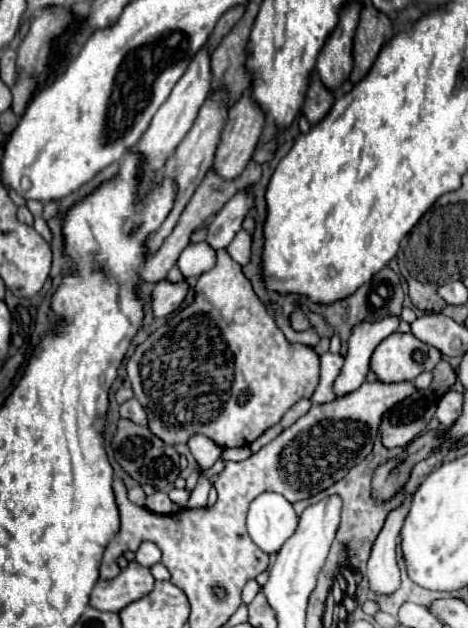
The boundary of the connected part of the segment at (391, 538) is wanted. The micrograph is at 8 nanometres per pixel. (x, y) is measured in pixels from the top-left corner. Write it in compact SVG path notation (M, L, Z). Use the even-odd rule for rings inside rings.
M408 503L392 511L380 531L370 561L368 561L368 581L376 593L392 593L400 585L400 569L396 563L396 537L400 533L402 521L408 513Z

